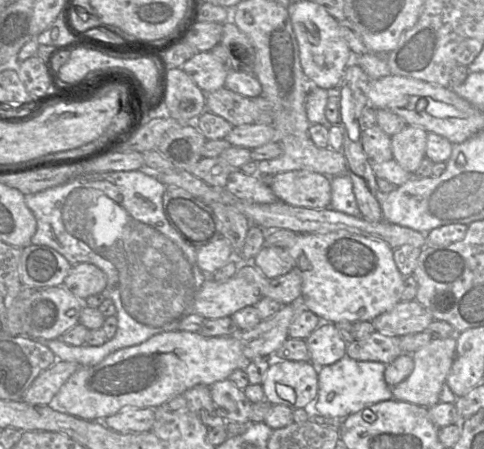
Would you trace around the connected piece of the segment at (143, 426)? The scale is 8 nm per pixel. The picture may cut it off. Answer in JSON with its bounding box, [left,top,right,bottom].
[103,408,154,433]

